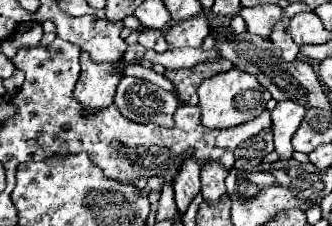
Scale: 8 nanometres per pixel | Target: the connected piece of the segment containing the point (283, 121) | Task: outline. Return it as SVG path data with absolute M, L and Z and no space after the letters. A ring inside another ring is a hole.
M279 101L277 107L271 111L273 133L275 133L275 151L279 153L281 159L293 157L291 137L295 135L303 117L305 117L305 107L297 105L293 101Z

